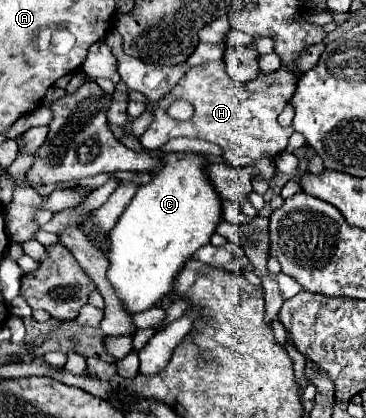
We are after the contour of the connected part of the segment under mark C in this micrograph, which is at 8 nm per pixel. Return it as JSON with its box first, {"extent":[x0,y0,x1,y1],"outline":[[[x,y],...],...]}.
{"extent":[106,154,222,314],"outline":[[[170,154],[162,160],[162,168],[158,174],[152,176],[152,182],[140,186],[124,214],[120,216],[118,224],[112,228],[108,242],[110,248],[106,252],[108,270],[106,280],[110,282],[112,290],[120,298],[120,306],[128,314],[144,312],[156,306],[164,296],[170,296],[174,290],[174,282],[180,270],[186,266],[188,258],[206,244],[210,244],[210,236],[216,230],[216,224],[222,220],[222,202],[204,174],[204,162],[192,154]]]}

